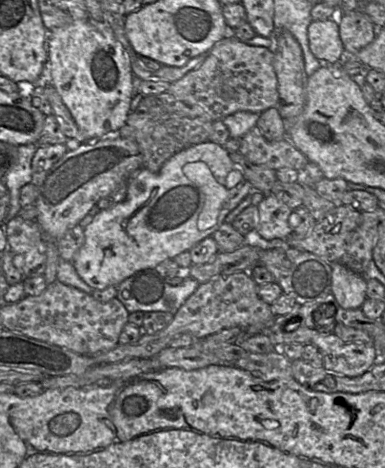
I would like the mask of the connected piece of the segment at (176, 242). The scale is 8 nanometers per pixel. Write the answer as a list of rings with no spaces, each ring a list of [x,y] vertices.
[[[210,141],[192,145],[173,155],[157,172],[140,168],[128,181],[125,199],[108,209],[100,210],[94,216],[93,220],[83,229],[84,243],[75,255],[72,264],[79,277],[94,290],[104,290],[110,286],[117,286],[125,279],[140,271],[157,269],[163,261],[174,259],[180,253],[189,251],[197,243],[211,236],[220,225],[224,223],[225,217],[235,209],[246,196],[251,194],[252,191],[253,187],[251,183],[244,177],[242,169],[231,160],[229,153],[224,147]]]

